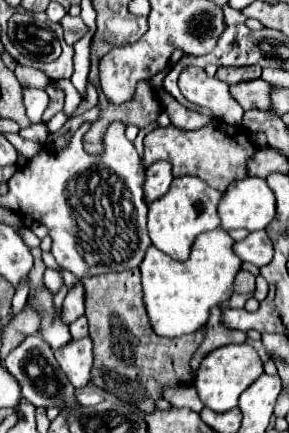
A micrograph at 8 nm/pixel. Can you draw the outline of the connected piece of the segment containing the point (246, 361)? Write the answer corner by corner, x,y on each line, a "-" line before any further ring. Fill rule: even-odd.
223,345
215,351
211,351
209,355
203,357
197,375
195,375
195,387
199,393
199,399
203,401
205,407
223,413
223,411
231,411
233,407
237,407
237,399
239,395
257,381
257,377
263,375
263,363
257,355
257,351
247,345

